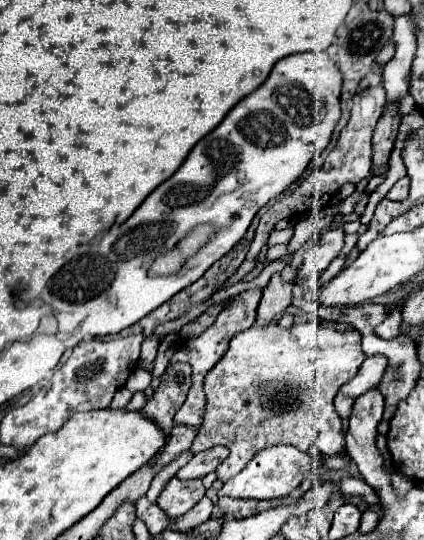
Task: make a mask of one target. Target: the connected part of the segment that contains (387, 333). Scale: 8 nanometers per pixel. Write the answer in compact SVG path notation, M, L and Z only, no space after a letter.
M395 310L385 322L381 322L377 328L375 328L375 334L379 338L385 338L385 340L391 340L391 338L397 338L401 332L399 332L399 326L401 326L401 310Z

